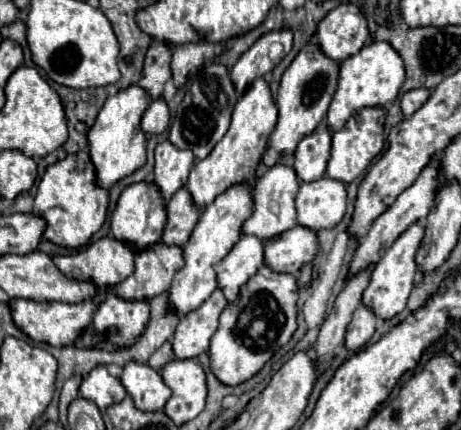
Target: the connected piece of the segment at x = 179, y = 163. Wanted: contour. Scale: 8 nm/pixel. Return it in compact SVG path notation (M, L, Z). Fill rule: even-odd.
M169 140L155 148L155 184L161 188L165 200L169 200L181 186L187 184L187 176L195 164L191 150L179 150Z

